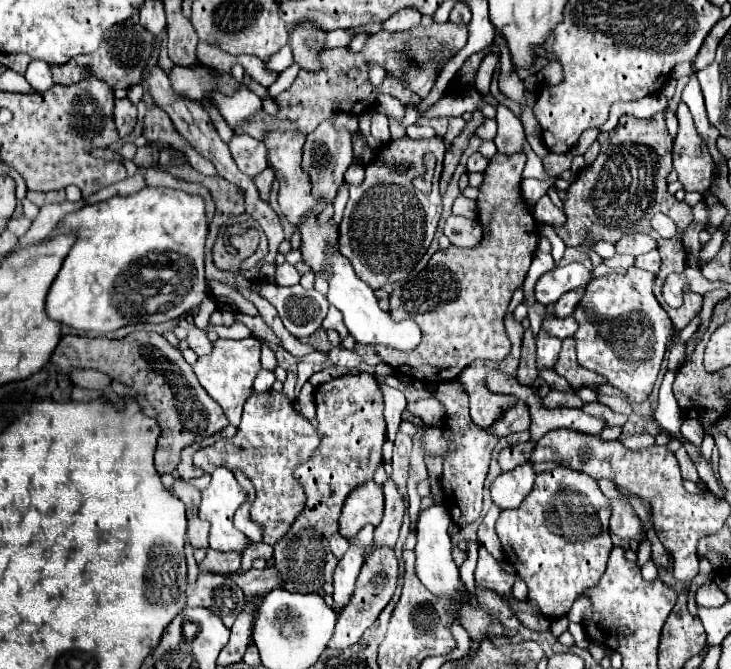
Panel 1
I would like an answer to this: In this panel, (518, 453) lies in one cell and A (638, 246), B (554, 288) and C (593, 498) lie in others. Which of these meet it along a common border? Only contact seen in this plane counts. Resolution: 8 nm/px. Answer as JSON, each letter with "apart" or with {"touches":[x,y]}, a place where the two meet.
{"A":"apart","B":"apart","C":"apart"}

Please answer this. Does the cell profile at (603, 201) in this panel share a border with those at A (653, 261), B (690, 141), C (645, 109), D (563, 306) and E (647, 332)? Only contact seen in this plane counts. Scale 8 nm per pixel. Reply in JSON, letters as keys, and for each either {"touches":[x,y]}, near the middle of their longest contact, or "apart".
{"A":{"touches":[660,260]},"B":{"touches":[671,154]},"C":{"touches":[633,116]},"D":"apart","E":{"touches":[662,306]}}

